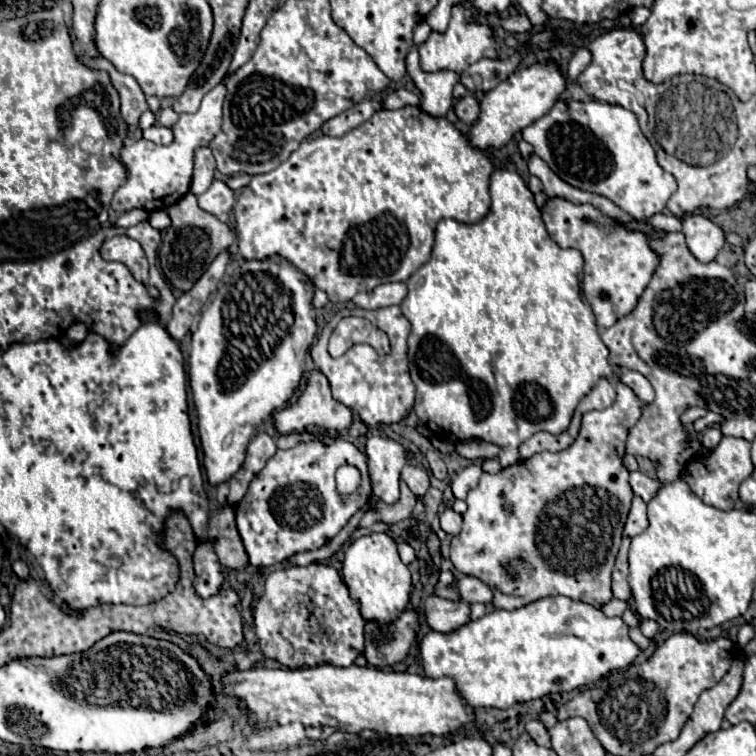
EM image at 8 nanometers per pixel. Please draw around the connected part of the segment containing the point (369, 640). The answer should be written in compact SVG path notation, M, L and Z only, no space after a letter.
M409 609L401 613L401 617L389 625L379 623L367 623L365 625L365 659L373 667L385 667L401 663L407 659L409 649L413 645L413 639L421 627L419 613L415 609Z

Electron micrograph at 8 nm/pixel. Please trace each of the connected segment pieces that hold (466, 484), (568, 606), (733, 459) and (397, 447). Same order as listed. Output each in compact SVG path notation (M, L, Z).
M469 465L469 467L465 467L461 473L457 473L455 481L451 483L453 495L455 495L457 499L465 499L467 491L471 491L471 489L477 487L481 473L483 473L483 471L481 471L481 467L477 467L477 465Z
M545 597L515 611L495 609L477 621L469 621L453 633L427 633L419 645L427 677L453 677L459 695L469 707L507 709L549 693L569 693L583 685L597 683L613 669L627 669L639 655L629 637L629 625L621 617L607 617L601 609L569 597Z
M723 437L721 443L703 457L693 457L687 463L687 469L683 473L683 479L689 483L691 491L707 505L715 509L733 509L735 503L739 501L739 485L743 479L747 479L753 473L753 463L749 457L751 443L745 439L735 439L735 437Z
M369 437L365 455L373 495L385 503L395 503L399 499L401 469L407 463L405 447L387 437Z

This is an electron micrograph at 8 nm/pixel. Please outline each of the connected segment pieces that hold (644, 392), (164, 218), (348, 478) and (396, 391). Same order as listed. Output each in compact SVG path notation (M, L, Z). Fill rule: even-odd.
M623 371L621 381L623 381L627 387L631 387L633 393L635 393L643 403L649 405L649 403L653 401L655 391L653 391L651 383L649 383L641 373L637 373L637 371Z
M161 209L161 211L153 211L153 213L151 213L149 223L151 223L151 227L153 227L153 229L163 231L163 229L167 229L167 227L171 225L171 219L169 219L167 211L163 211L163 209Z
M344 465L341 466L336 473L337 489L339 489L341 495L349 495L349 493L353 493L353 491L359 487L359 479L355 477L355 473L360 472L356 467Z
M395 305L375 309L375 311L365 311L365 309L359 309L359 307L343 309L343 311L333 315L333 319L321 331L321 337L319 337L317 345L311 347L311 357L313 357L315 365L317 365L317 369L329 379L333 397L337 401L341 401L343 405L347 405L349 409L355 409L359 413L359 417L363 419L363 423L369 425L369 427L375 427L375 425L381 425L381 423L385 423L385 425L397 423L397 421L405 419L413 411L415 385L411 381L409 361L407 361L407 335L409 335L409 329L411 329L409 321L403 317L401 309L395 307ZM347 315L365 317L371 323L375 323L377 327L381 327L387 333L389 341L391 341L391 351L387 355L379 355L369 345L355 345L343 357L333 359L327 353L327 339L333 333L337 321L347 317Z

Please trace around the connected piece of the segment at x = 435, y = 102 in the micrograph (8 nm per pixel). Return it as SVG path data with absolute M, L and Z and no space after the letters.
M417 45L409 49L407 55L407 75L413 79L417 89L423 95L421 109L433 117L445 117L445 113L453 107L453 85L459 81L457 73L451 71L435 71L435 73L423 73L419 67L419 55Z

